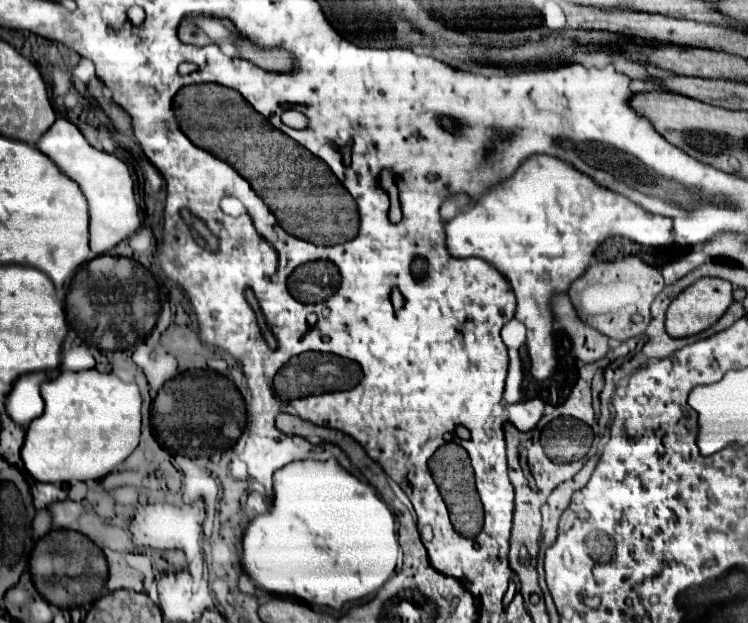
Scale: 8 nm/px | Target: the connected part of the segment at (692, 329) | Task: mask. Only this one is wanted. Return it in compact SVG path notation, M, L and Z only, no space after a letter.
M700 278L692 286L688 286L672 304L668 306L666 312L666 332L672 338L684 338L684 336L694 336L724 316L728 306L732 304L732 284L720 278Z

